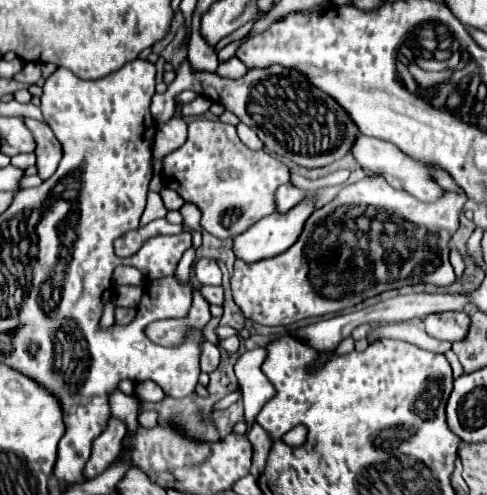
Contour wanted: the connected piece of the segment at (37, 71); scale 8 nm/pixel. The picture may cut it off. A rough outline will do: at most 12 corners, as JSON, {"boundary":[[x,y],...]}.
{"boundary":[[27,62],[15,80],[35,84],[41,78],[41,64]]}

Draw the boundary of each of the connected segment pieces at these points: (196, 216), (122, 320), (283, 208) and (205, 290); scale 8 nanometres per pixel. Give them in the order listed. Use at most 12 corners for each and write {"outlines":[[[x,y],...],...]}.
{"outlines":[[[185,202],[179,212],[183,224],[191,230],[199,226],[201,210],[195,204]],[[115,308],[115,324],[135,318],[135,308]],[[293,184],[279,186],[277,212],[287,212],[305,196]],[[203,286],[209,304],[223,306],[223,286]]]}

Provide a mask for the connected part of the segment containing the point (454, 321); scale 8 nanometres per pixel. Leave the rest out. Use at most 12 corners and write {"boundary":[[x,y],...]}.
{"boundary":[[465,312],[429,314],[425,332],[439,340],[463,340],[469,328]]}

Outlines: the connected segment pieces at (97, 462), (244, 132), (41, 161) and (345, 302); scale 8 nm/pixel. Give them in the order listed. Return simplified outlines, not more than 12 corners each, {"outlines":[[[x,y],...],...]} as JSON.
{"outlines":[[[111,416],[93,442],[83,476],[95,478],[117,458],[127,426]],[[237,124],[237,134],[245,146],[253,150],[263,148],[251,128]],[[23,118],[37,144],[39,176],[47,180],[61,160],[61,144],[45,122]],[[303,234],[287,252],[235,260],[233,300],[265,326],[349,308],[309,280]]]}

